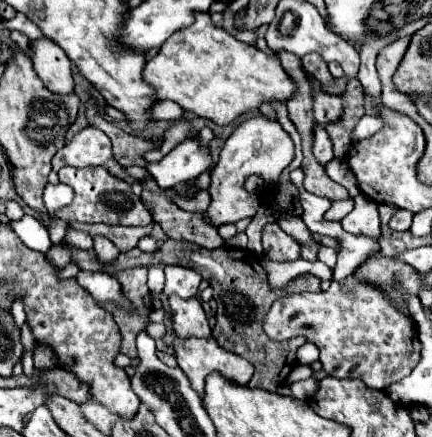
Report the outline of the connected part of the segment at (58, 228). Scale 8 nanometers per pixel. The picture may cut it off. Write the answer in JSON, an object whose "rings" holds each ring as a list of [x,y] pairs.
{"rings":[[[51,214],[51,220],[49,225],[46,226],[48,229],[50,239],[53,245],[61,243],[67,231],[67,223],[54,214]]]}

